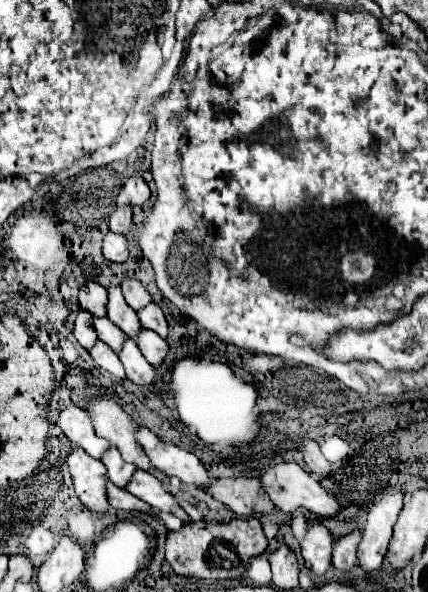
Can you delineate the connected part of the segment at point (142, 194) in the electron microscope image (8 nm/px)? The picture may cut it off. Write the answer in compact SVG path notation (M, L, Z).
M131 175L117 195L117 205L143 205L149 199L147 181L141 175Z

